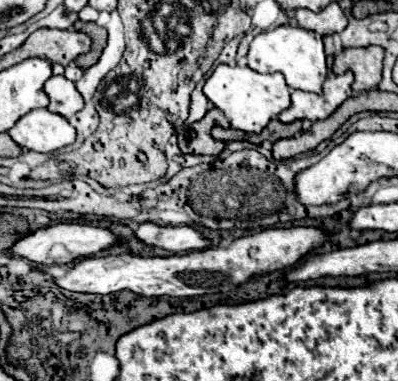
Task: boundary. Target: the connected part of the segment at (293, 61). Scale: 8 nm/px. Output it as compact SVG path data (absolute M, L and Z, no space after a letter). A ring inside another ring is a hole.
M281 24L273 30L265 30L257 34L249 48L249 68L257 72L281 72L285 76L285 82L291 88L305 90L305 92L321 92L321 86L327 76L327 64L325 64L325 52L323 52L323 40L319 34L305 30L295 24Z

